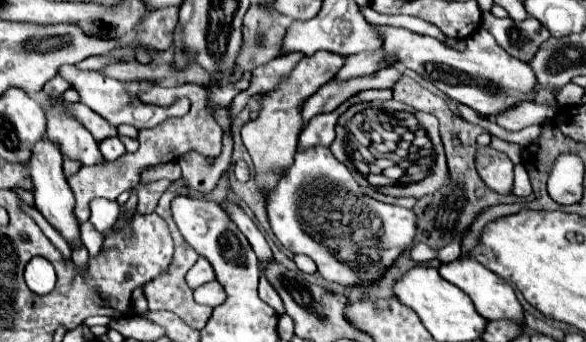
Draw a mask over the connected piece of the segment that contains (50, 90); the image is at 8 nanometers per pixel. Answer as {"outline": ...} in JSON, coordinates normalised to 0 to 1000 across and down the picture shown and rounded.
{"outline":[[[96,219],[96,231],[85,231],[78,249],[75,249],[75,272],[78,278],[89,278],[89,284],[99,284],[99,278],[106,278],[113,260],[123,260],[123,243],[116,243],[116,237],[109,237],[102,219]]]}

